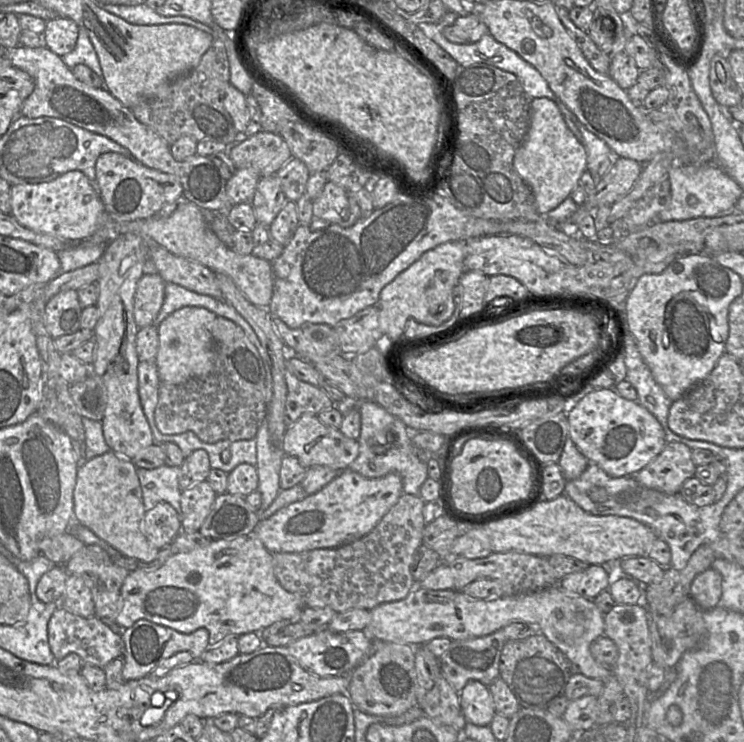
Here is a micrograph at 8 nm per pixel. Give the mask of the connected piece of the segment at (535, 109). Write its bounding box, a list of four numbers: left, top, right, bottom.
[513,97,587,216]

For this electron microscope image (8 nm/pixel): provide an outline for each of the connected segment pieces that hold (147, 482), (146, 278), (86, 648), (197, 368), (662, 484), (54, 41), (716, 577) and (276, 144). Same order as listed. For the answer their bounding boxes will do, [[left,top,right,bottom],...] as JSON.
[[136,464,181,517],[133,273,166,328],[48,607,123,668],[154,307,216,384],[635,442,696,495],[44,15,79,57],[690,567,722,610],[228,131,292,177]]

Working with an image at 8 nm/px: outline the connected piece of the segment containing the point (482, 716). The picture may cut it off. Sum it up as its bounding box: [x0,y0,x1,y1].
[459,681,496,726]

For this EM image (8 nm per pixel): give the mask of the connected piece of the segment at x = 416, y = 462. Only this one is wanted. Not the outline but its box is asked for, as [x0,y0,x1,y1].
[334,397,428,497]

